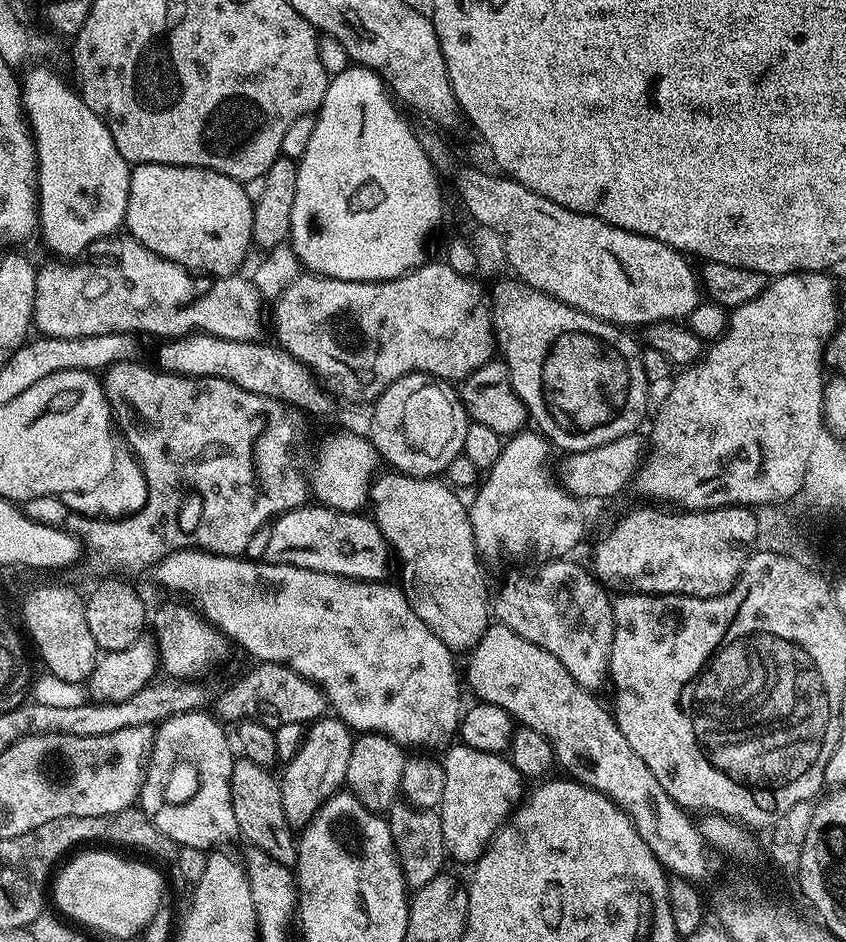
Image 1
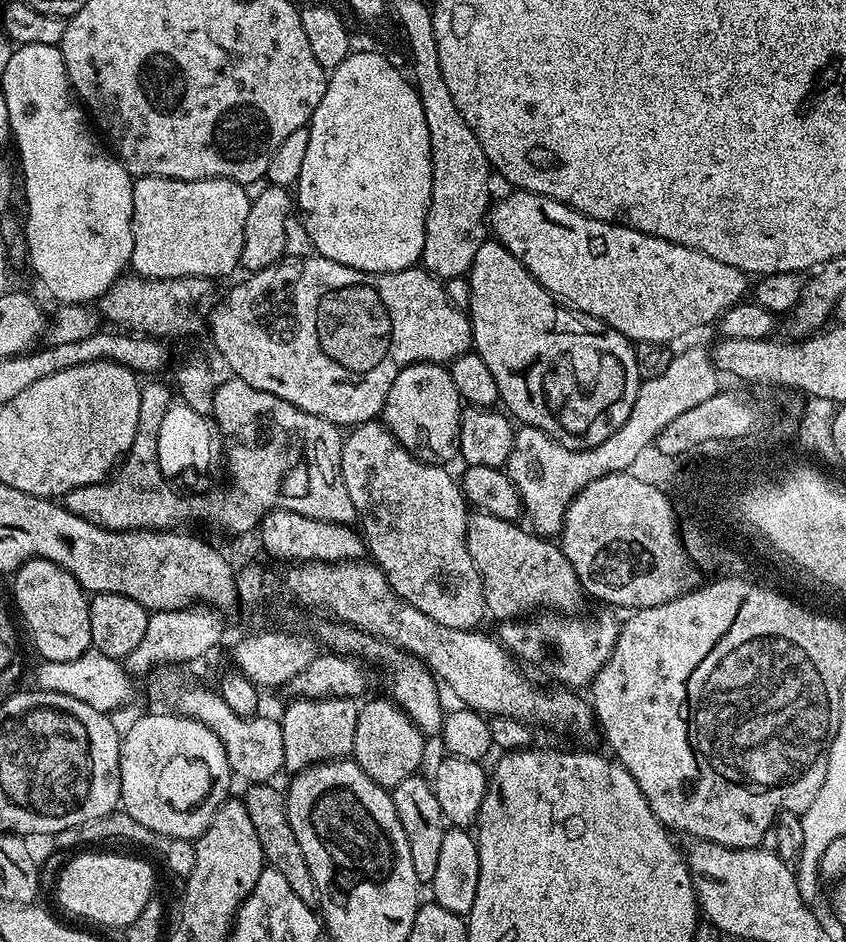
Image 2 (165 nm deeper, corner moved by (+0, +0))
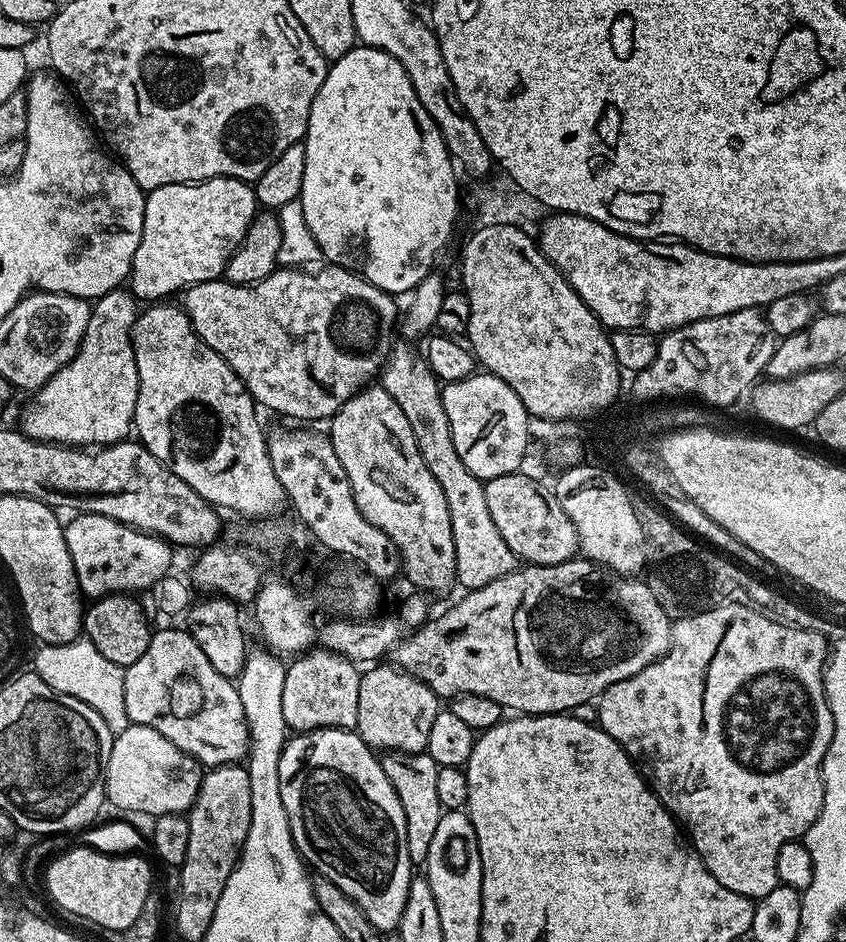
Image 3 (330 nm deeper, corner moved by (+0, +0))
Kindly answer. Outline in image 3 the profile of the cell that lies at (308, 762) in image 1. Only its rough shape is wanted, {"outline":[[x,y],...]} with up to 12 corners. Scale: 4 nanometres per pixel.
{"outline":[[309,650],[284,669],[296,734],[355,729],[361,669]]}

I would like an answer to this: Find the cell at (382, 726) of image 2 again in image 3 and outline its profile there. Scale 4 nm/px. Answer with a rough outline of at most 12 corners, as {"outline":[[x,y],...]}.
{"outline":[[380,662],[361,675],[355,731],[423,752],[441,697]]}

